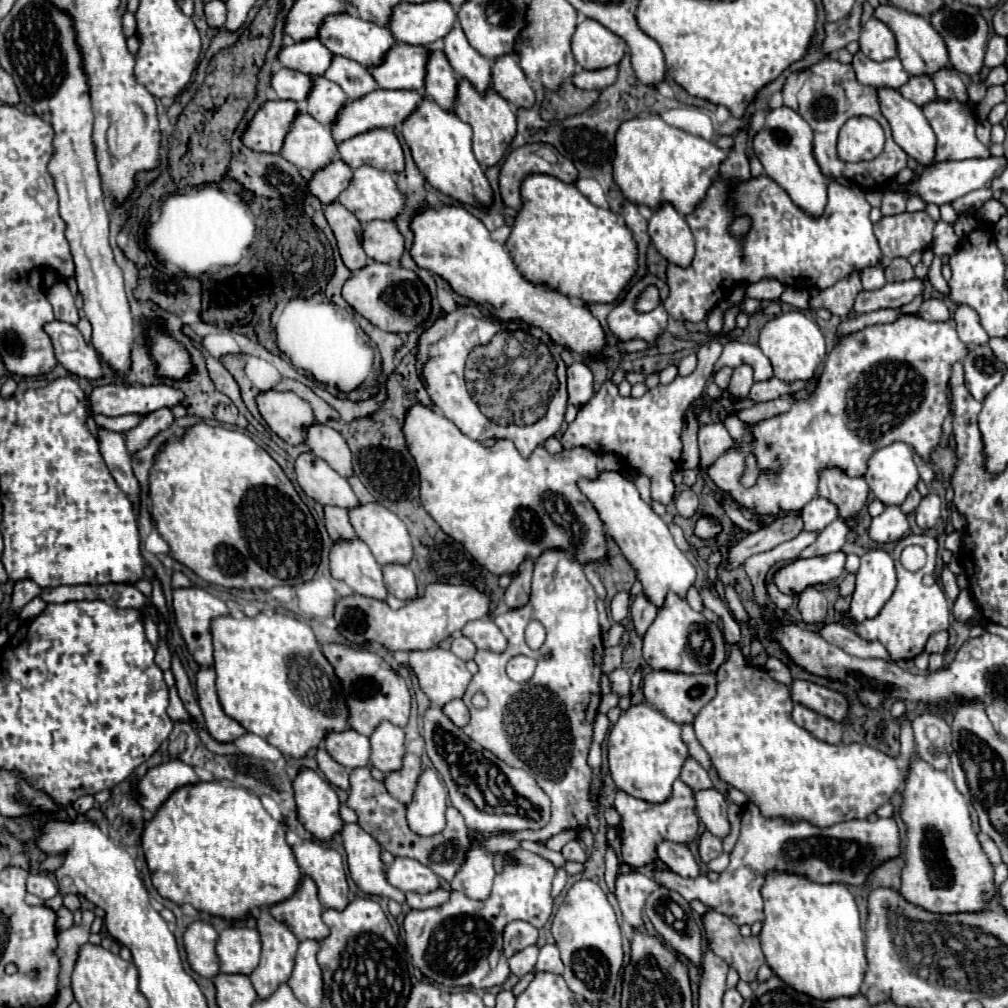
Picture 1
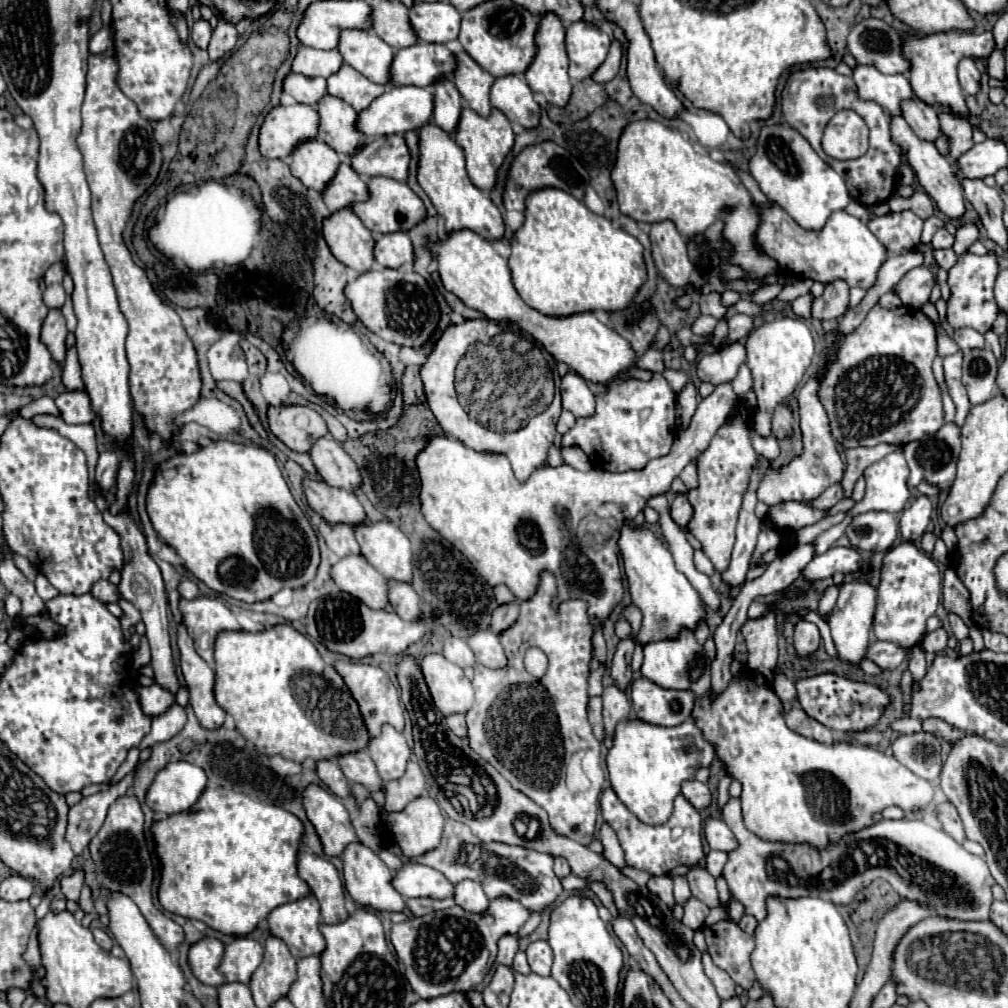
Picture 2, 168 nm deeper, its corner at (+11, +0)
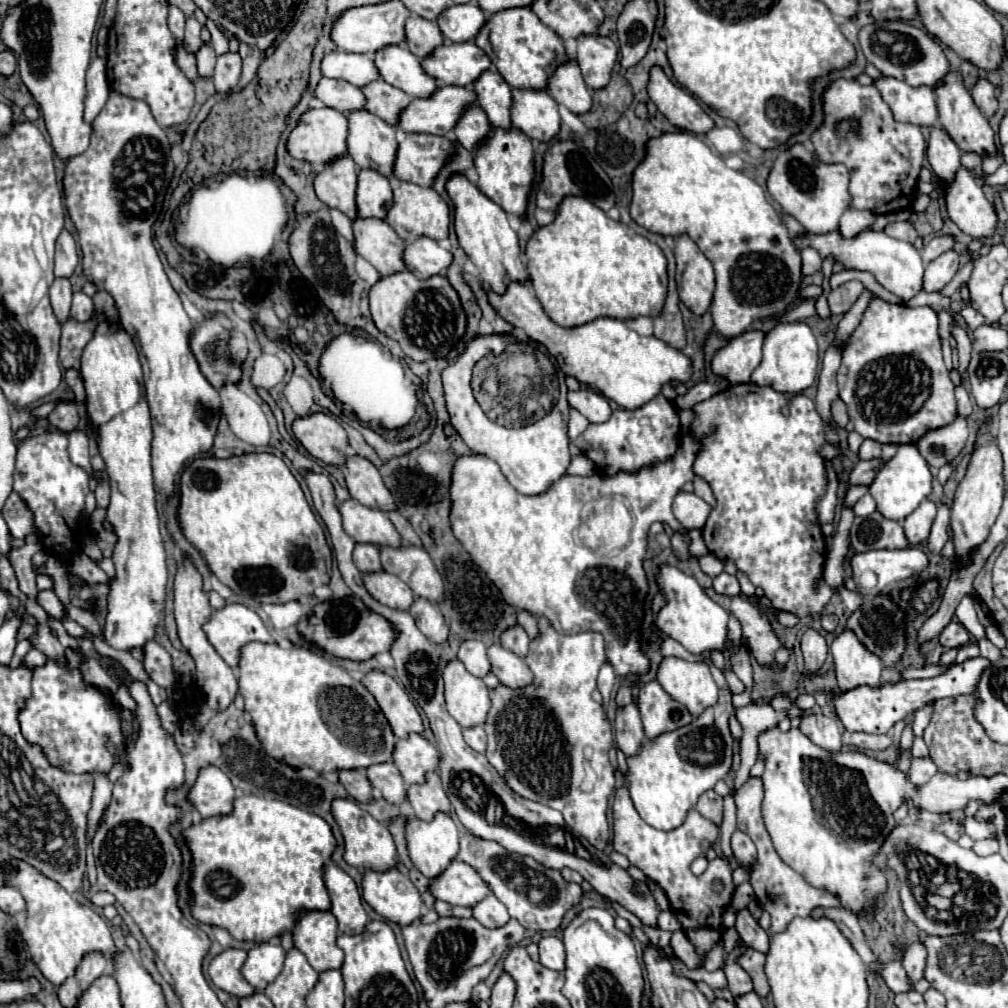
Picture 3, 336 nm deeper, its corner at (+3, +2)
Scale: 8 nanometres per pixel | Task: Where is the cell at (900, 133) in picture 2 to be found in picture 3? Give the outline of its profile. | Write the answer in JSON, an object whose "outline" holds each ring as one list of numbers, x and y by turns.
{"outline":[[967,168,957,172,957,178,947,186,949,218,971,238,991,238,997,228,997,210,983,194]]}

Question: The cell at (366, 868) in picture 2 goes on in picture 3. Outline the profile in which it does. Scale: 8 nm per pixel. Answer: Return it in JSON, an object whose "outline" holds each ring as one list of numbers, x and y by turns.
{"outline":[[395,868,387,872,365,872,363,898,387,922,407,926,421,918,423,900,419,890]]}

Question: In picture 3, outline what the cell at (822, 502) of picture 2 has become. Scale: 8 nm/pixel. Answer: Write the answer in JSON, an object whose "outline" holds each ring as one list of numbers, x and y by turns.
{"outline":[[875,458,875,460,859,460,853,468,853,472,849,474,849,484,871,484,871,480,875,478,877,470,881,466,881,458]]}

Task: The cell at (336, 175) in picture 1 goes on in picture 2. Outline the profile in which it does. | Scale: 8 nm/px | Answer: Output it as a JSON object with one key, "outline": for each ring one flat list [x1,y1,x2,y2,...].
{"outline":[[341,162,341,168,337,168,337,176,329,180,325,192,321,192,321,198,331,212,337,212,345,208,349,202,365,200,367,184,363,184,363,178,351,168,349,162]]}

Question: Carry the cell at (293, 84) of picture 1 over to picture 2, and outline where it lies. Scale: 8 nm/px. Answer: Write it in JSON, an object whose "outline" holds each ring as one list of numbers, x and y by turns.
{"outline":[[289,72,283,80,283,92,293,96,297,102,315,104,321,96,327,94,325,78,307,78,307,76]]}

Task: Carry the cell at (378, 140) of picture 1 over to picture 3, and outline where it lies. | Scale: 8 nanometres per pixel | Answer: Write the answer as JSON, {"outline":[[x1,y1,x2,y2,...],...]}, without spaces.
{"outline":[[405,134,397,150,395,178,419,186,433,186,439,170,455,156,453,140,433,134]]}

